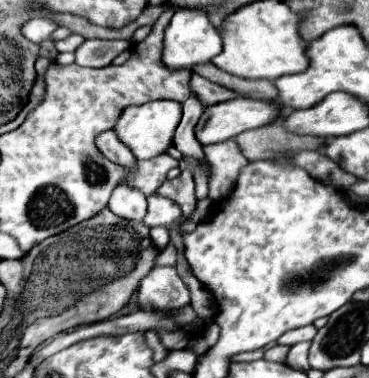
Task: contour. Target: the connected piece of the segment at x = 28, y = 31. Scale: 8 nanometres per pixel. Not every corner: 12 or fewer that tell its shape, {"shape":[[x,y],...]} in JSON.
{"shape":[[38,18],[22,26],[30,42],[46,40],[58,26],[52,20]]}

